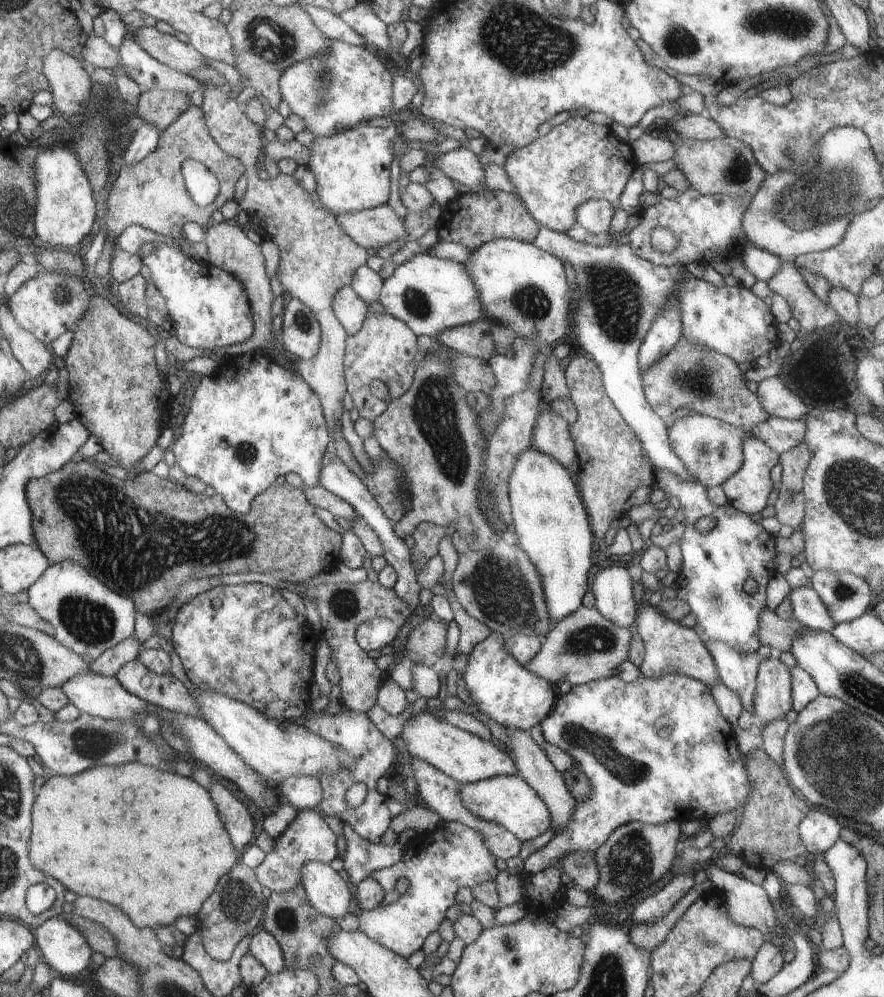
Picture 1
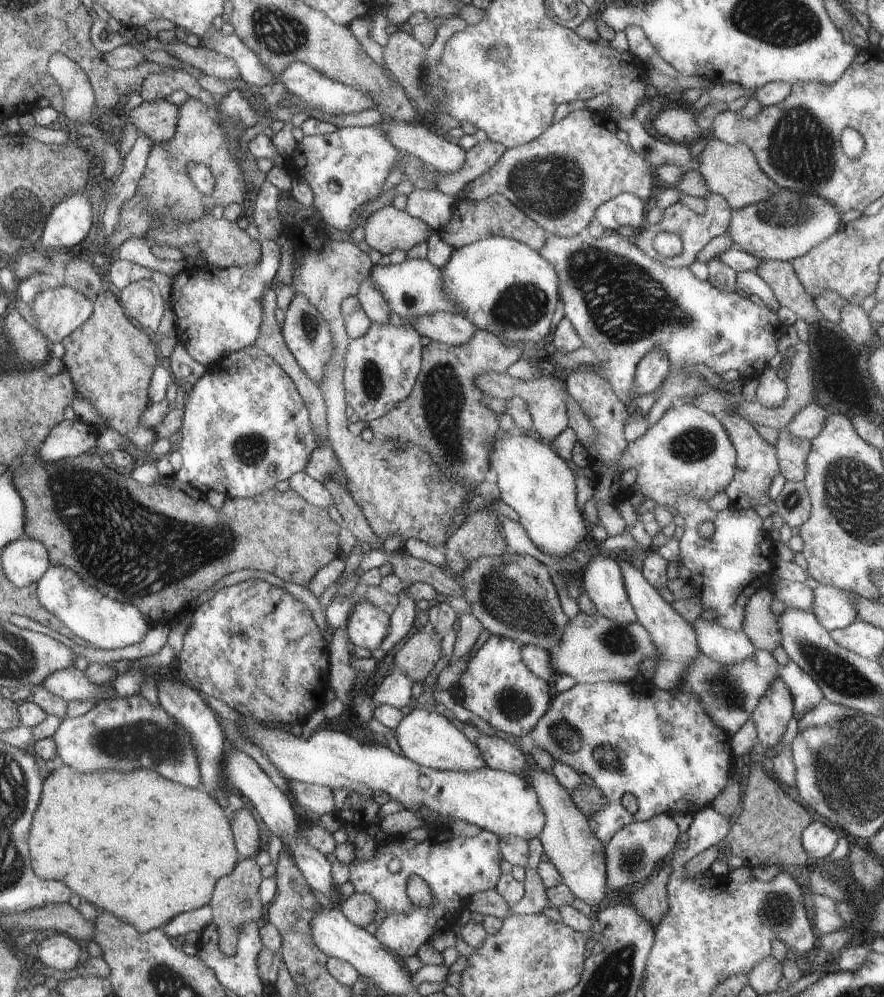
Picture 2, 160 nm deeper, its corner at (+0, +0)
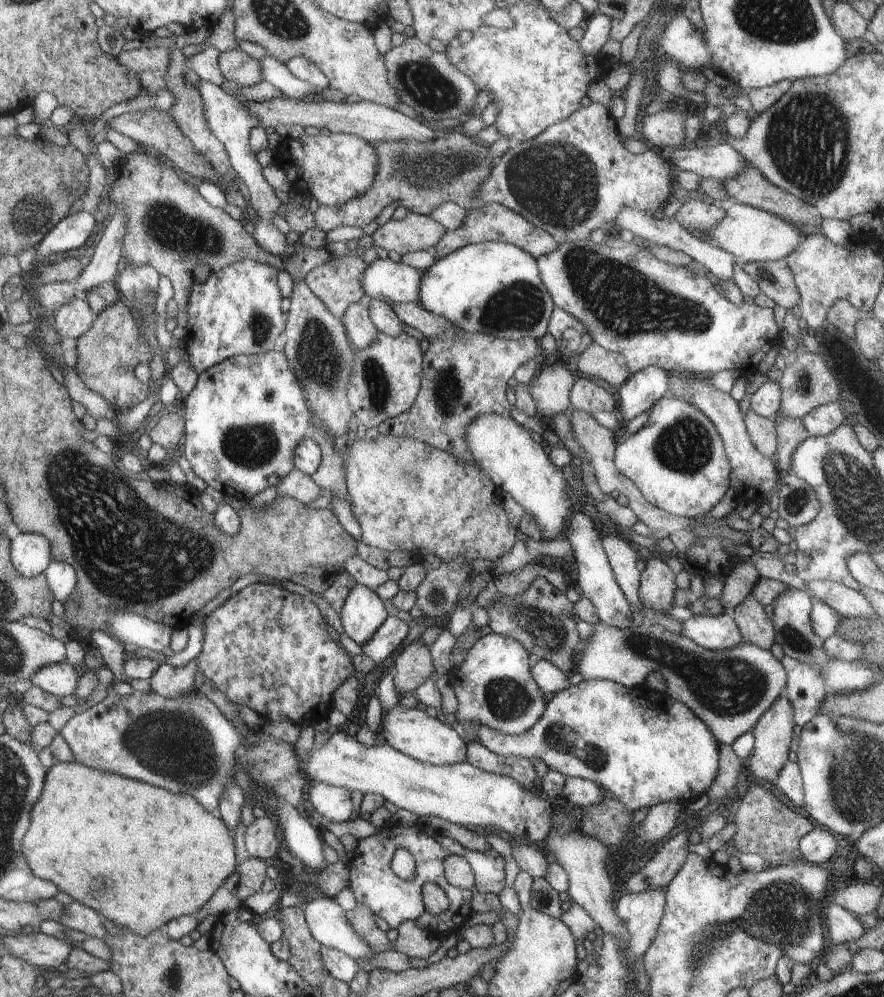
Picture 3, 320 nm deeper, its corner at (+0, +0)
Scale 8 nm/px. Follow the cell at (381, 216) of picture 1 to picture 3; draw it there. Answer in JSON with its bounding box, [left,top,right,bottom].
[371,213,447,256]

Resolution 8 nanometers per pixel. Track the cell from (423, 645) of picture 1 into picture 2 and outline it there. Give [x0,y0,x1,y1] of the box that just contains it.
[393,627,442,682]

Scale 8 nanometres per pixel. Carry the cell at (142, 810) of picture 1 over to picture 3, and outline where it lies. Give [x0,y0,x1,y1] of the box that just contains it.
[21,761,236,937]

